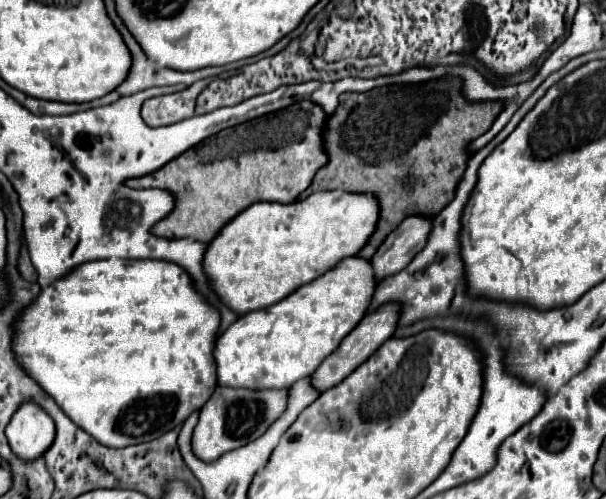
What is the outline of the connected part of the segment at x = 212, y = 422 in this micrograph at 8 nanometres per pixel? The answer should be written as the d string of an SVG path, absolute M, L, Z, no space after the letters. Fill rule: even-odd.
M216 387L214 395L200 409L200 419L192 435L192 451L198 459L212 463L220 459L224 453L258 439L270 427L270 423L280 417L284 409L286 409L286 389L248 391L248 389Z

